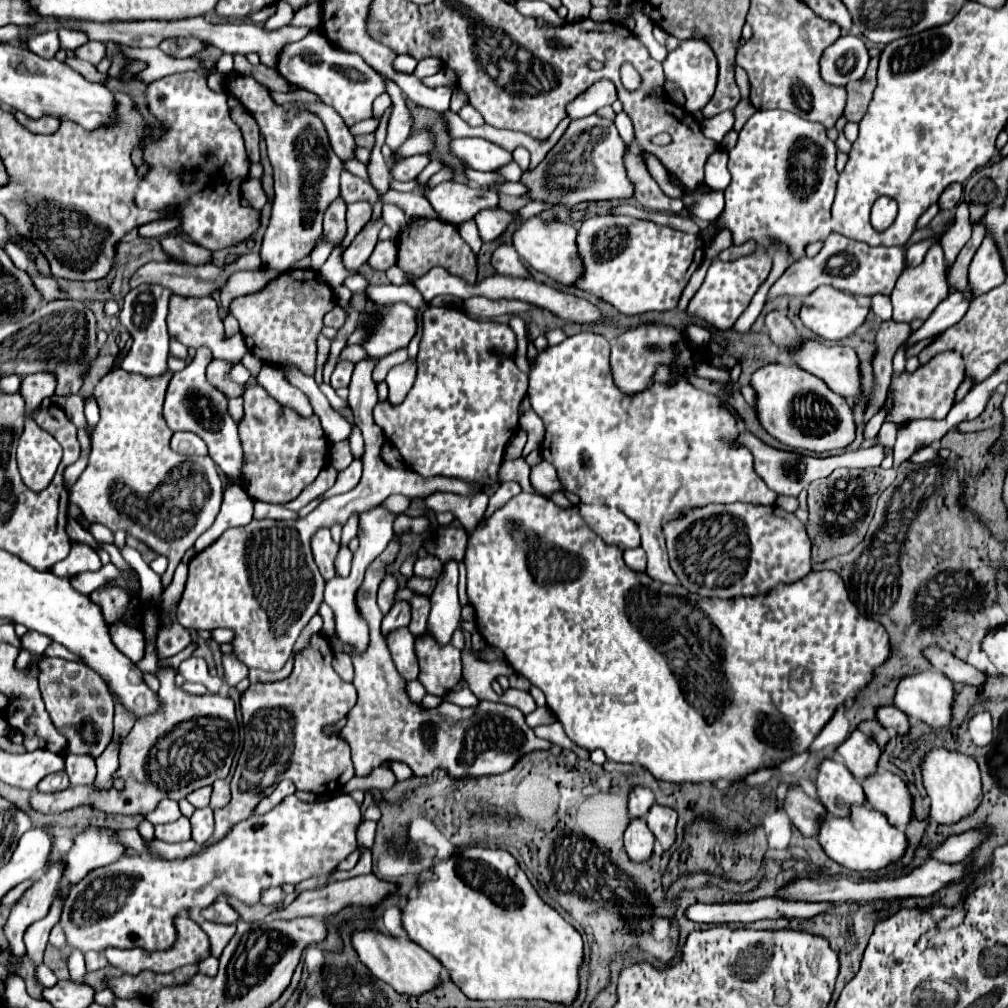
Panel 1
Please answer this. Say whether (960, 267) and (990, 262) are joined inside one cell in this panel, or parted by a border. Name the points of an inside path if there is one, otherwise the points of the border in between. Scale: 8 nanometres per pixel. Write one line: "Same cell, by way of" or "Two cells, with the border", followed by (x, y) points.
Two cells, with the border (969, 289), (969, 267), (985, 237)

